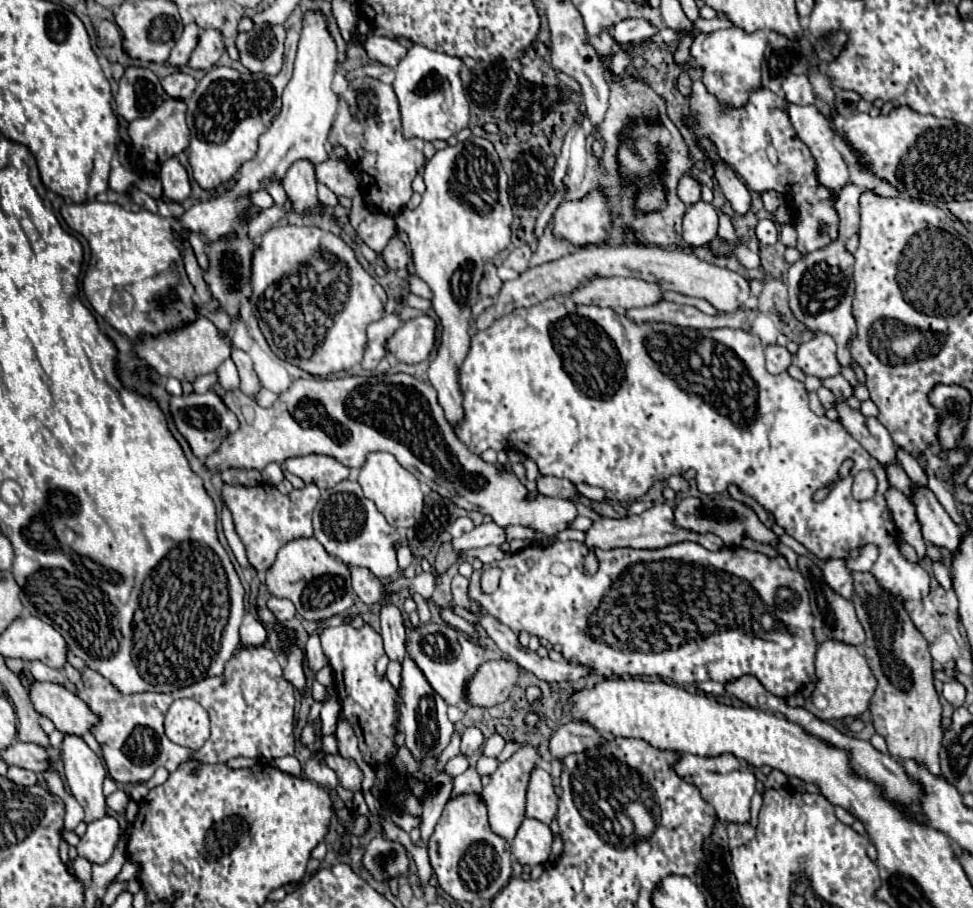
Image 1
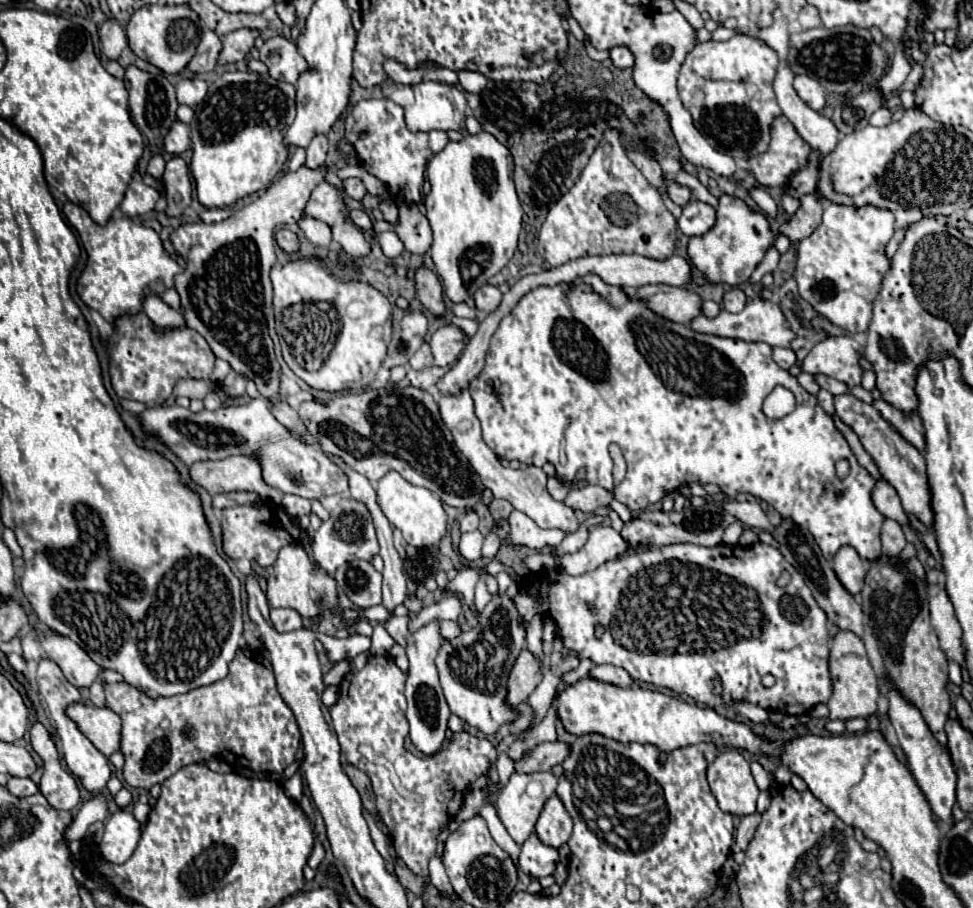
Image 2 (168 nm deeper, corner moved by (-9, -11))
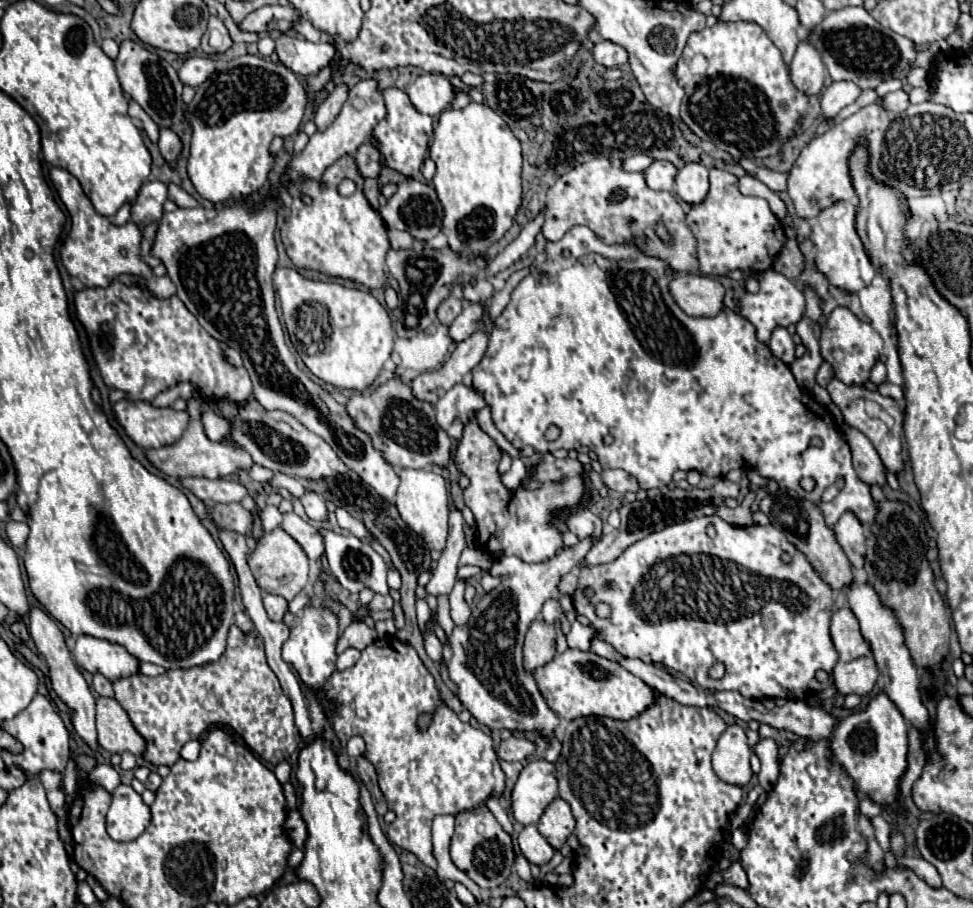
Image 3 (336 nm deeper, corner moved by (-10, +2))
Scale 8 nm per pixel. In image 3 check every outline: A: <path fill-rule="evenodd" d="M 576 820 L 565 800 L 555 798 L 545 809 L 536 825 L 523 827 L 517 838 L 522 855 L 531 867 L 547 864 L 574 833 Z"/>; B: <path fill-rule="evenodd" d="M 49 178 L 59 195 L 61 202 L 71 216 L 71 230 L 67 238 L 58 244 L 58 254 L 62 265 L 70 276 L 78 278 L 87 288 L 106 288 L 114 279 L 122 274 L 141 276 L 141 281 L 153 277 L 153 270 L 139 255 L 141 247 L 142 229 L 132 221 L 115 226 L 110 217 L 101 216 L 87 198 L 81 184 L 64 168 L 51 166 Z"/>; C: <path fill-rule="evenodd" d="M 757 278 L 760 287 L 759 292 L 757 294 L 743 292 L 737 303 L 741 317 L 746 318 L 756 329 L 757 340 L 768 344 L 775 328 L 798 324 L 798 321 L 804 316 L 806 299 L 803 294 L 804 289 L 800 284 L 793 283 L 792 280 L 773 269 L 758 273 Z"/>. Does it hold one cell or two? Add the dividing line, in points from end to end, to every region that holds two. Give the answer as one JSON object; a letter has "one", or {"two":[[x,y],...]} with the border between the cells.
{"A":{"two":[[536,825],[536,829],[555,851]]},"B":"one","C":"one"}

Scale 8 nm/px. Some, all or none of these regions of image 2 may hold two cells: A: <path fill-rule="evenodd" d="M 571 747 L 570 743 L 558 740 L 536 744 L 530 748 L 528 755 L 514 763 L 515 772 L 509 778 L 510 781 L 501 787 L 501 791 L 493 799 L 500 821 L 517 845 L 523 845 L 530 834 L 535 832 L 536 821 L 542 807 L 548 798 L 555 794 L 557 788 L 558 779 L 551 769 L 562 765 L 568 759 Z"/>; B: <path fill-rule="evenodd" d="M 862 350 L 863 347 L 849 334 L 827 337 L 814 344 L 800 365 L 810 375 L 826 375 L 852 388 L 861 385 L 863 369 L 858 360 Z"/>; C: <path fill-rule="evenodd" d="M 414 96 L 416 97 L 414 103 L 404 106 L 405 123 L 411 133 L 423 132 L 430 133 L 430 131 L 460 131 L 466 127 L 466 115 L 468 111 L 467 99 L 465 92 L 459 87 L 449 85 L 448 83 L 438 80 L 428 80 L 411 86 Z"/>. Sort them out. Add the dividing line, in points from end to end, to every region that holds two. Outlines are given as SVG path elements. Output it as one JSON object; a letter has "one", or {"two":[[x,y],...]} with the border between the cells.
{"A":{"two":[[550,770],[532,772],[515,772]]},"B":"one","C":"one"}

